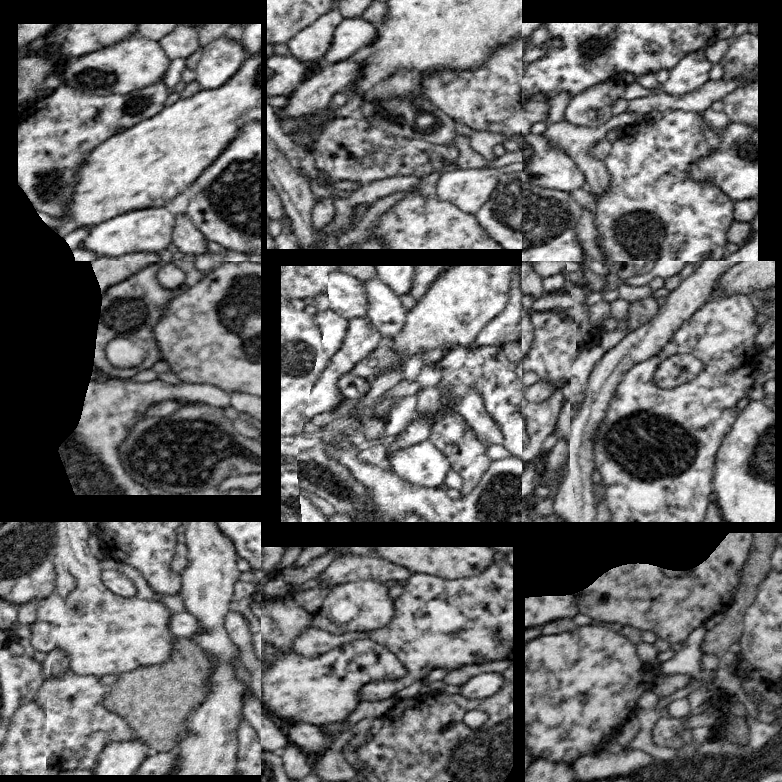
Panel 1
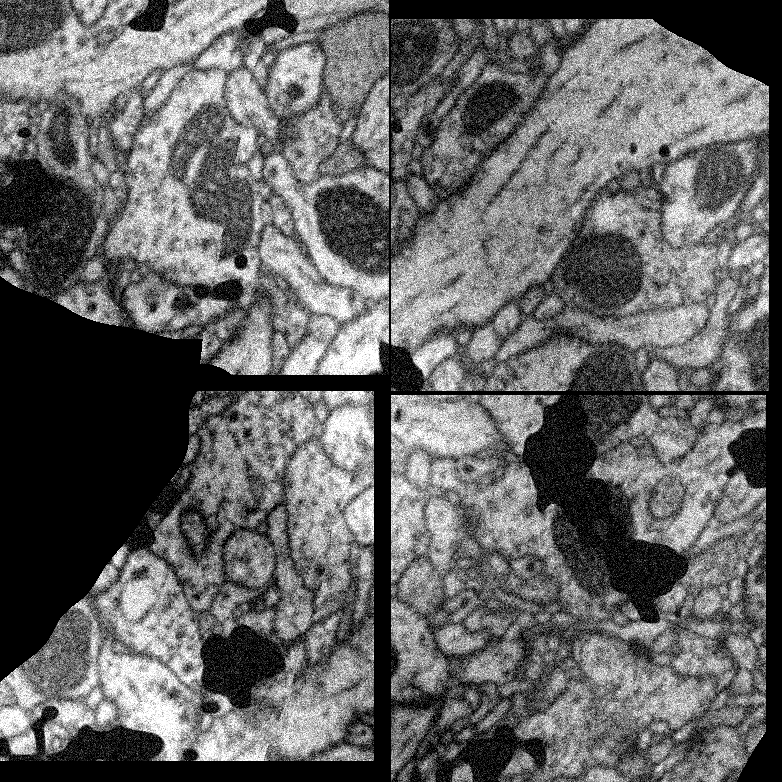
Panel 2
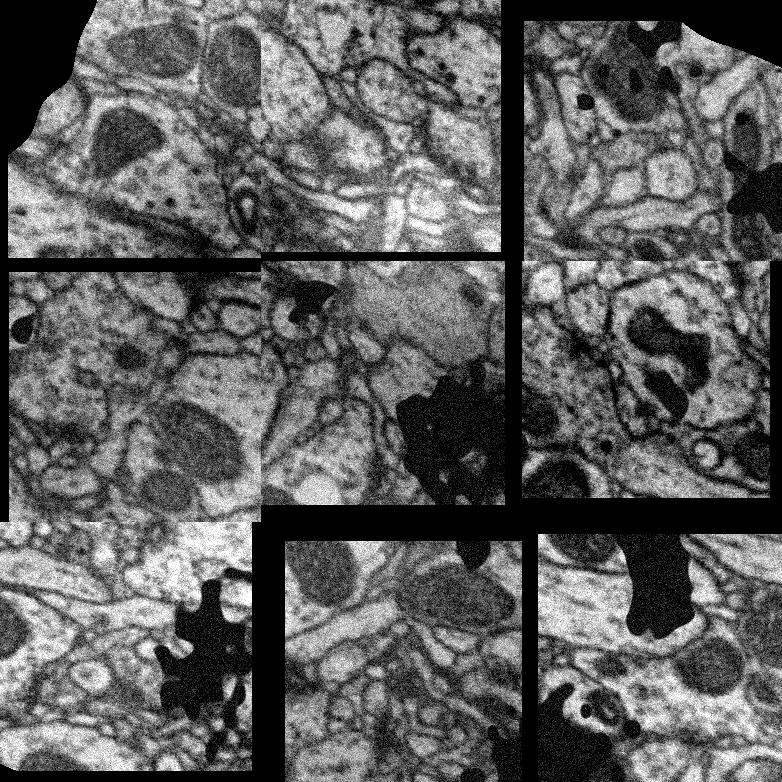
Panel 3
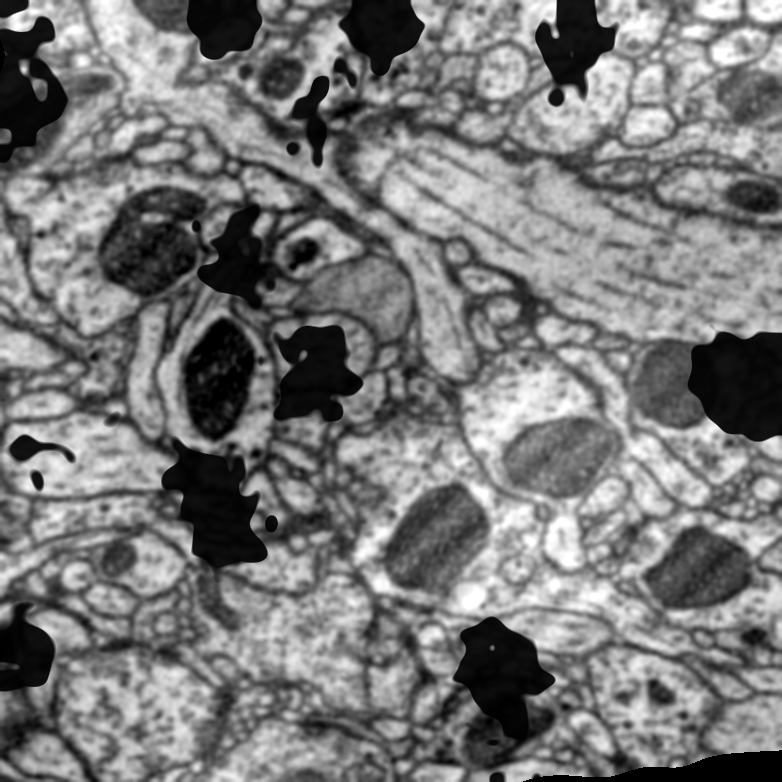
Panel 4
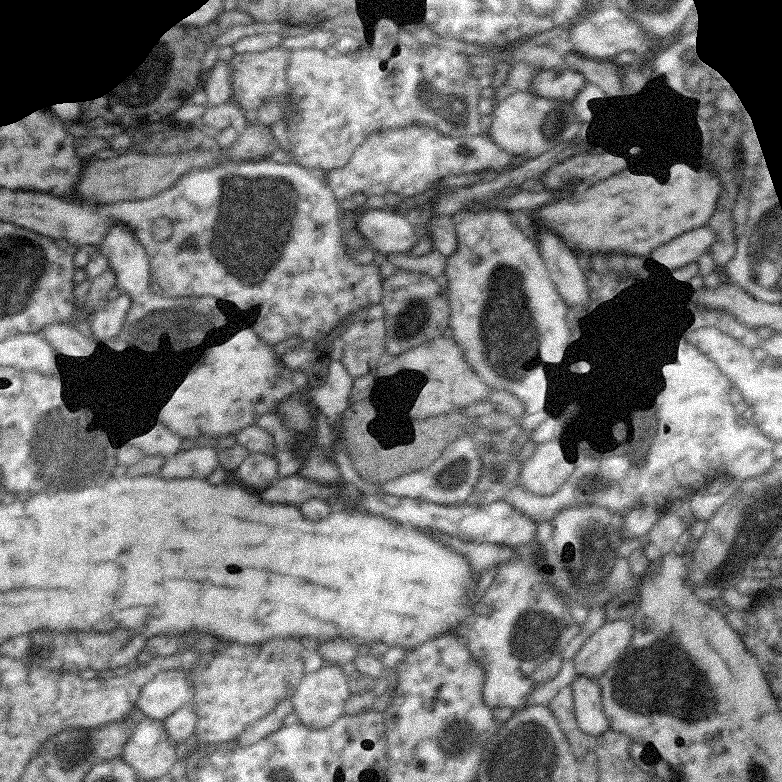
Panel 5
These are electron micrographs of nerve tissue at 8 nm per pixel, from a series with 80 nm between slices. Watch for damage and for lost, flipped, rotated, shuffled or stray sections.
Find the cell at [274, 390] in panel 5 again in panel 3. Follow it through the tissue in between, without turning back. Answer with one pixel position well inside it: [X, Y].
[235, 425]

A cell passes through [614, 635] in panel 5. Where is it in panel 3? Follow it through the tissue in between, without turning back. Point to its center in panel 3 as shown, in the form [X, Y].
[671, 176]

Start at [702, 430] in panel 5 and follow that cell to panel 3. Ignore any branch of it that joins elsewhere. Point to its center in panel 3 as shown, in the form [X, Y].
[672, 336]

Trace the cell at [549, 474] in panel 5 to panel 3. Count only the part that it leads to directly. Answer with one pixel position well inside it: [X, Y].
[589, 306]

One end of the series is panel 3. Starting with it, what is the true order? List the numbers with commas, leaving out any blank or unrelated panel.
3, 1, 2, 4, 5

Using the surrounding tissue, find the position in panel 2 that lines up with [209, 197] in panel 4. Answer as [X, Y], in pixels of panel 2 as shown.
[211, 99]

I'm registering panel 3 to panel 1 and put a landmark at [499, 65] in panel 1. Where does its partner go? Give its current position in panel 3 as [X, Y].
[157, 185]

